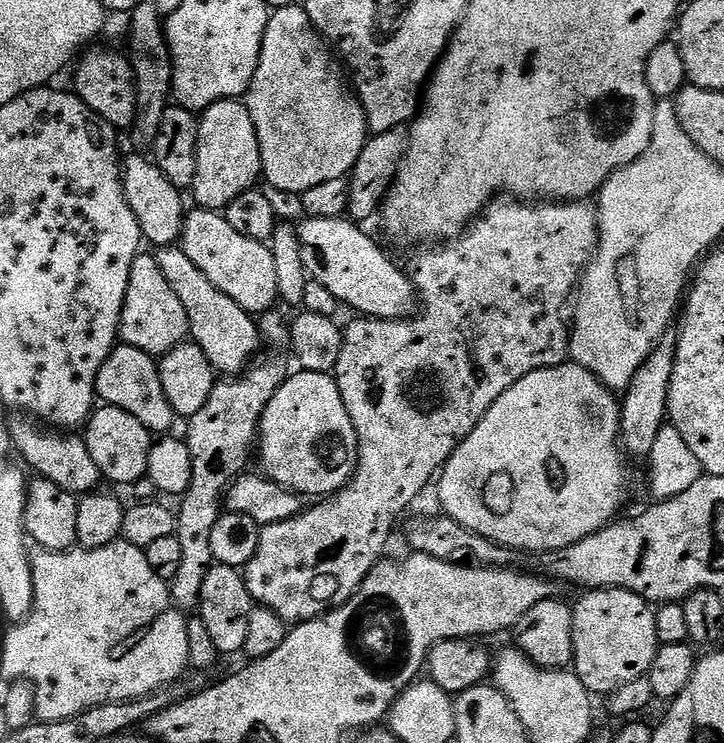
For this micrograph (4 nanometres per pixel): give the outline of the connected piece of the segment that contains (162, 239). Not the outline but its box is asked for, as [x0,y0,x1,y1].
[122,154,186,249]

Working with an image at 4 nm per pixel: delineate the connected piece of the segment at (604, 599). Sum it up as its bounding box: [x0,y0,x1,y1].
[572,588,661,694]

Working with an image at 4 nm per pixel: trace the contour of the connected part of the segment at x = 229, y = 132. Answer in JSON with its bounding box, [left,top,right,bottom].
[190,99,261,210]

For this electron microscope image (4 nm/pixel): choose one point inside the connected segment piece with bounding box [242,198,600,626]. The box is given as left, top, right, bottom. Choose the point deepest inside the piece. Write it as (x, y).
(491, 300)

